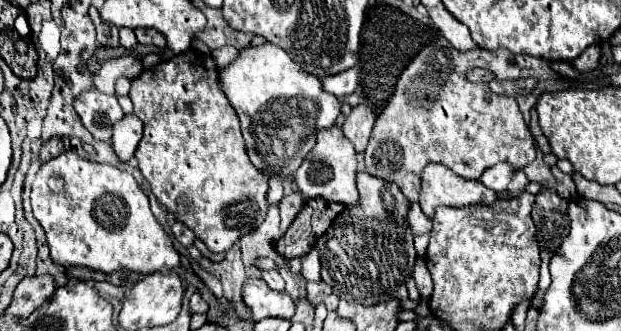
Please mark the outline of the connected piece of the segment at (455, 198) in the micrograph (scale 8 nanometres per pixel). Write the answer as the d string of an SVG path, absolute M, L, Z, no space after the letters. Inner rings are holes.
M428 165L422 177L422 191L420 191L420 207L428 217L434 217L436 207L440 205L474 205L484 203L492 205L498 195L482 185L482 181L468 181L456 175L446 165Z

